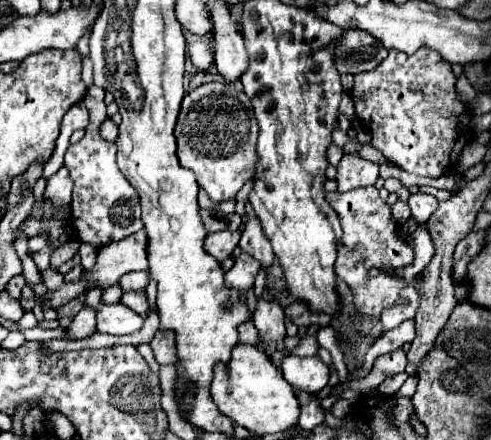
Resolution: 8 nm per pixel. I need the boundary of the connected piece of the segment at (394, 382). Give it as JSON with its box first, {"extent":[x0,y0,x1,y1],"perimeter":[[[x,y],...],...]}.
{"extent":[378,373,408,397],"perimeter":[[[398,373],[398,375],[394,375],[394,377],[388,377],[388,379],[378,387],[378,391],[390,397],[390,395],[394,395],[394,393],[402,387],[402,383],[406,381],[406,377],[408,377],[406,373]]]}

